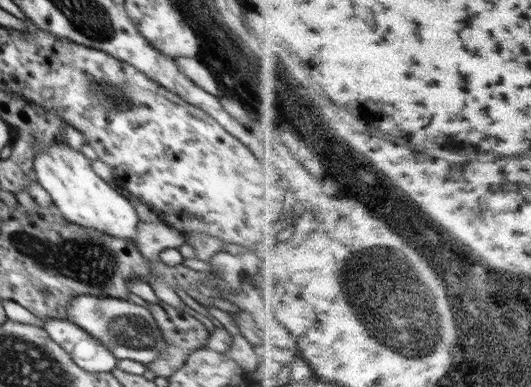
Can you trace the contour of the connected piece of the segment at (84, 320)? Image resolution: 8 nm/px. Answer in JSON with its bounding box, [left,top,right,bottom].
[67,294,167,365]

